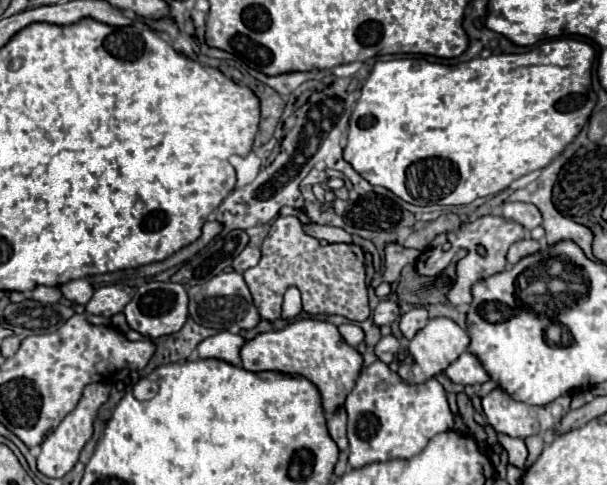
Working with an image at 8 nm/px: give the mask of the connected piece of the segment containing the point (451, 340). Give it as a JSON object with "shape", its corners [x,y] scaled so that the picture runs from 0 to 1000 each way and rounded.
{"shape":[[[712,656],[705,660],[705,668],[675,701],[675,713],[672,713],[672,726],[675,726],[675,738],[679,746],[672,751],[662,751],[656,771],[666,788],[672,792],[695,792],[728,767],[735,767],[735,759],[761,730],[768,726],[774,713],[774,693],[768,680],[761,680],[748,660],[741,656]]]}

